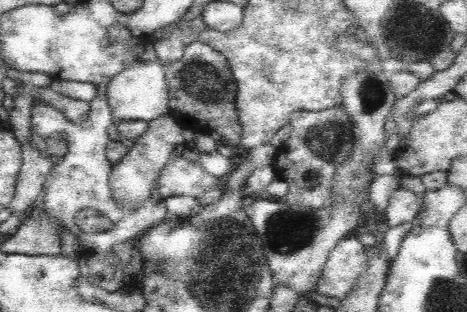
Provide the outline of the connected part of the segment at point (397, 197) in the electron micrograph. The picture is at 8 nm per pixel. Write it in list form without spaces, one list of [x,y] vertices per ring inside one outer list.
[[[403,187],[398,188],[390,196],[385,208],[388,226],[394,228],[394,226],[400,226],[404,222],[412,223],[412,220],[420,212],[421,206],[422,200],[415,193]]]

